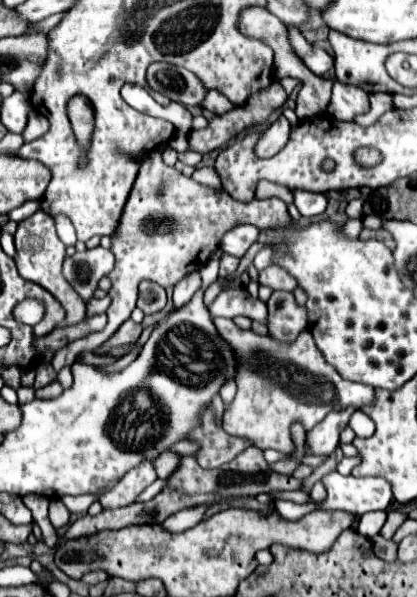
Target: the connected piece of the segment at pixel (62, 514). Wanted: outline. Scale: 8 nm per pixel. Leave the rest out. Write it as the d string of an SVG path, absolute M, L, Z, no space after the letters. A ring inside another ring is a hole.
M50 500L50 522L54 524L54 528L62 528L68 524L70 512L68 508L62 504L62 500Z

